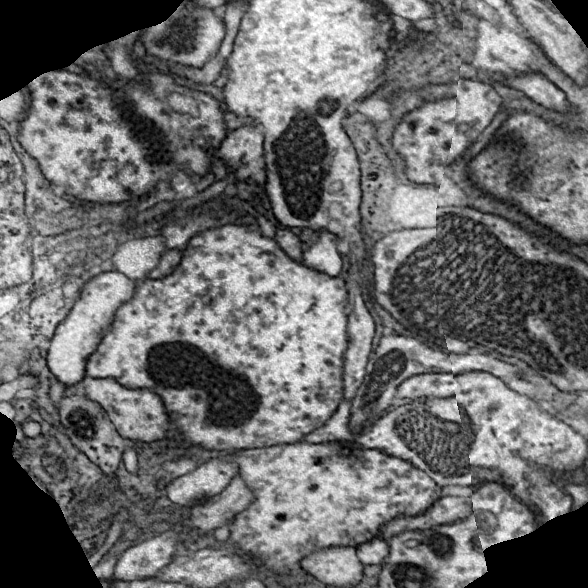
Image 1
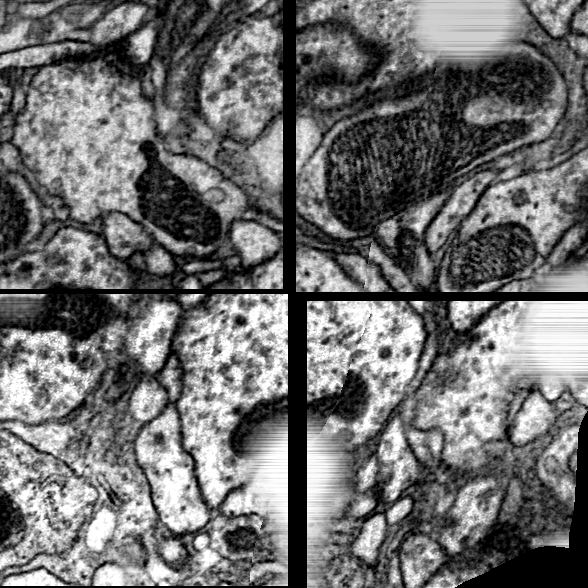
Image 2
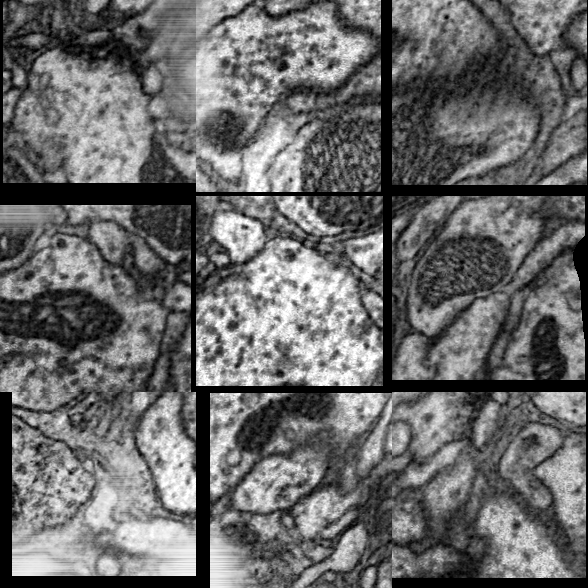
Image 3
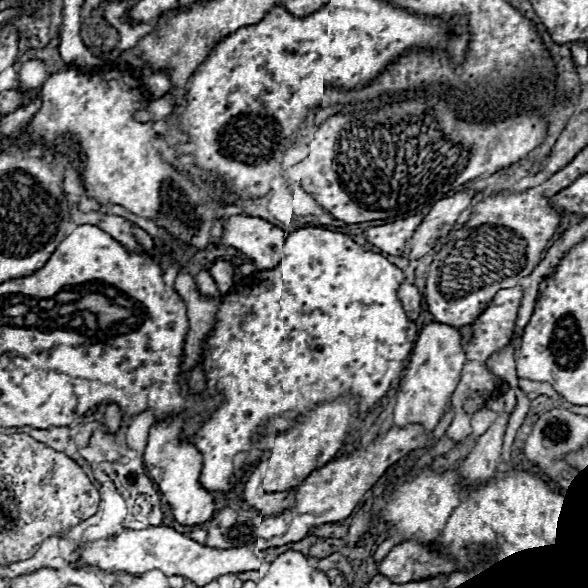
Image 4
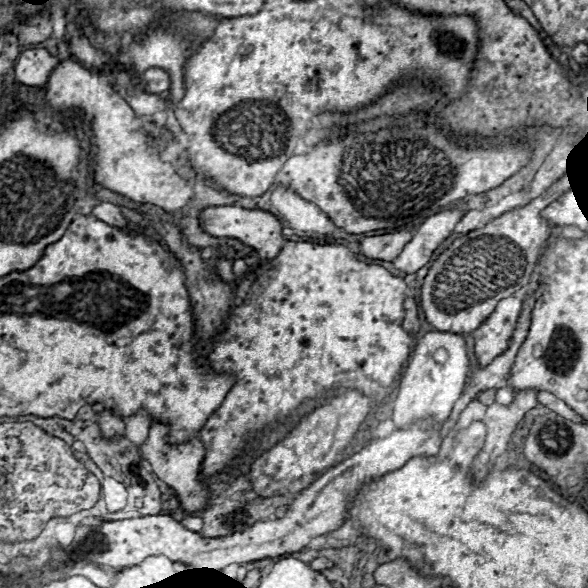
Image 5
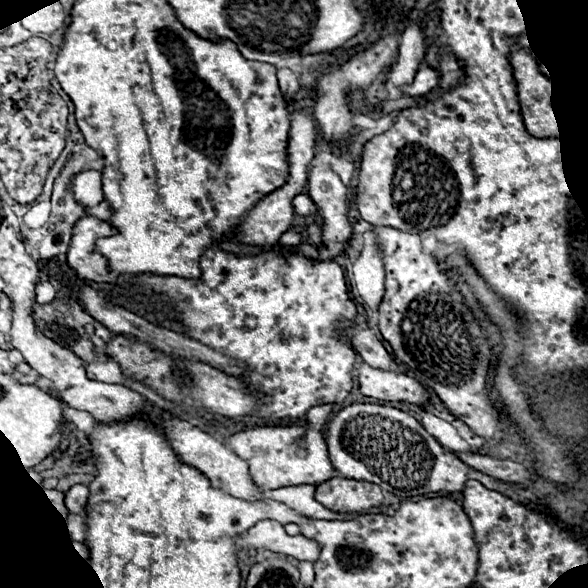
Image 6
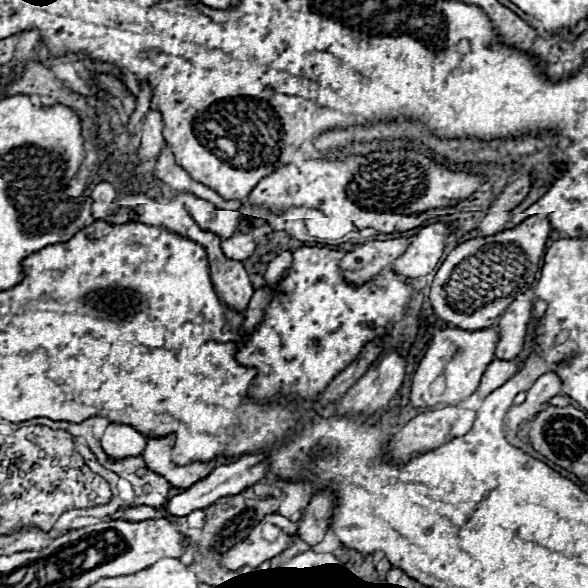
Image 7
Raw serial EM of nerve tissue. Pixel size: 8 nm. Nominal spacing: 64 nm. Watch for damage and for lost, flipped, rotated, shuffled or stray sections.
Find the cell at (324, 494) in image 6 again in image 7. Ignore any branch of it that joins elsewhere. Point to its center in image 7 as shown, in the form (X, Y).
(513, 324)

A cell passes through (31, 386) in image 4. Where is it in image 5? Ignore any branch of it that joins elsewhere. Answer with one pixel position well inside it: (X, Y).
(105, 318)

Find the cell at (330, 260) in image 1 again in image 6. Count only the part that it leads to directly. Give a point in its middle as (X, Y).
(328, 193)

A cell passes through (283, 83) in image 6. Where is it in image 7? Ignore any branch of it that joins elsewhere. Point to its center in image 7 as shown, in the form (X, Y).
(101, 209)

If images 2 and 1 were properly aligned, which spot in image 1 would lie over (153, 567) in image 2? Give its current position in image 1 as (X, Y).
(7, 365)

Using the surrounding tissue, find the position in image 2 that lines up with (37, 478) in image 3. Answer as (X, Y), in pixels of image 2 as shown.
(36, 495)

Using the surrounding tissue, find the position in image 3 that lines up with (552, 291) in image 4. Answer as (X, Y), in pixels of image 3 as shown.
(530, 301)

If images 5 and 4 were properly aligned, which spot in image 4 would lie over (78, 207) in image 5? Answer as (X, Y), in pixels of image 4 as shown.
(77, 217)

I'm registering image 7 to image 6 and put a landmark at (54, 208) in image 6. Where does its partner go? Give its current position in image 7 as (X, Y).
(127, 475)

